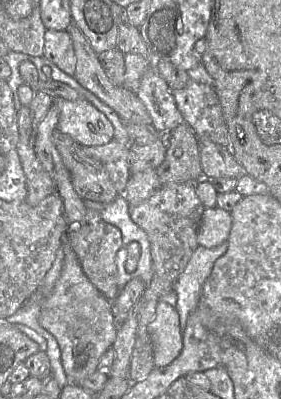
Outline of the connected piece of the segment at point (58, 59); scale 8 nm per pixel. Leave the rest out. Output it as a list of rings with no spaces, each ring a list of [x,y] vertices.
[[[46,29],[43,57],[53,62],[64,73],[75,74],[76,59],[72,39],[66,30]]]

